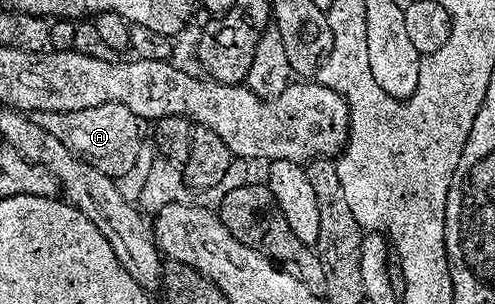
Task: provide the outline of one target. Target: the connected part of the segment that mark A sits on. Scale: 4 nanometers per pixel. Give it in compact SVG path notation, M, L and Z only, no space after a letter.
M109 102L76 112L37 112L33 119L35 124L44 128L44 132L52 132L52 136L56 136L64 148L115 180L121 180L134 167L138 153L144 149L143 123L132 112L128 112L124 104Z

